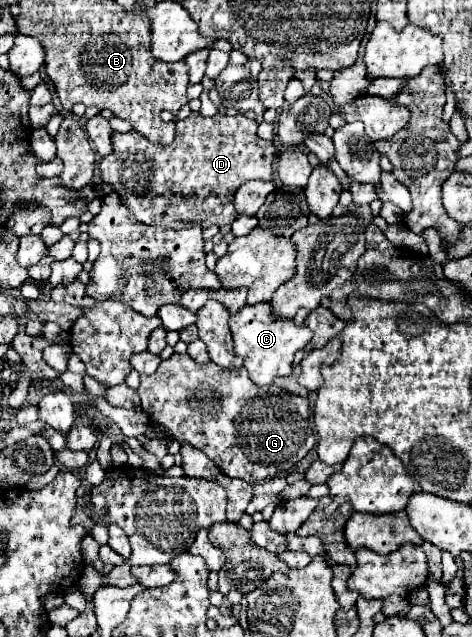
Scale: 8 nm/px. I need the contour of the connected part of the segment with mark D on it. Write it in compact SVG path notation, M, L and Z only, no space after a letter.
M192 112L186 120L176 122L176 138L168 146L156 146L136 132L126 132L126 134L114 132L112 134L114 152L102 158L100 174L102 180L112 184L112 188L120 194L120 200L144 224L174 228L174 230L180 230L180 226L186 224L200 228L208 228L212 224L218 226L232 224L238 218L232 202L236 190L250 180L274 180L276 146L274 142L262 140L256 134L256 130L258 130L258 122L246 118L244 114L228 116L218 112L216 116L206 118L200 112Z

